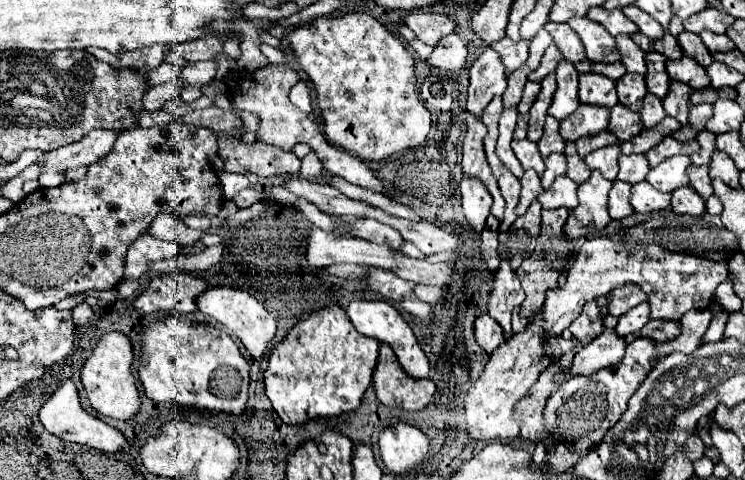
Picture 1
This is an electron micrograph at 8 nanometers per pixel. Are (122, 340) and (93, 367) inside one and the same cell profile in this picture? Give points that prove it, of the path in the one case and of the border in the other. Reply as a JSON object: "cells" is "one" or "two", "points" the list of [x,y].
{"cells":"one","points":[[109,355]]}

